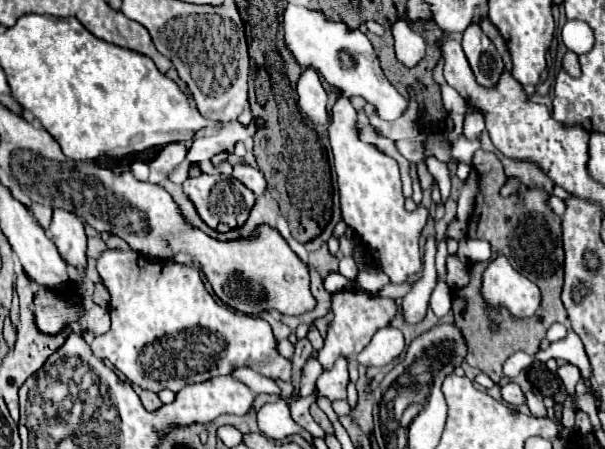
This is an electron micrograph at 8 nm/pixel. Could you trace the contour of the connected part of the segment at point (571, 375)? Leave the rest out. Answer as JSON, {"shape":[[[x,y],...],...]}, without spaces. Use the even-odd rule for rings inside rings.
{"shape":[[[567,364],[567,366],[561,366],[557,374],[559,374],[559,378],[563,380],[569,397],[575,398],[575,384],[577,384],[579,378],[581,378],[579,370],[577,370],[573,364]]]}

